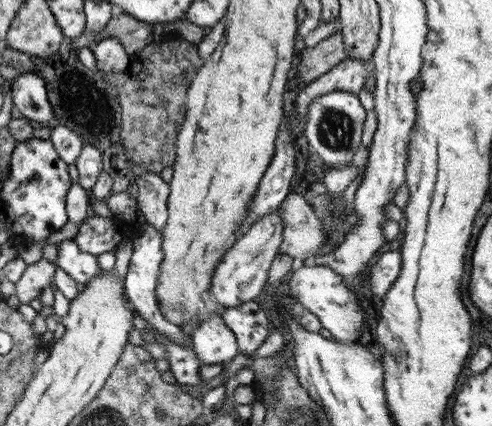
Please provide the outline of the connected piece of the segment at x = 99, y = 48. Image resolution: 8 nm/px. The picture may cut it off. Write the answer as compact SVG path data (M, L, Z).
M107 37L98 40L93 49L90 49L95 58L95 66L102 73L119 73L125 71L130 57L123 50L123 46L118 42L118 37Z

